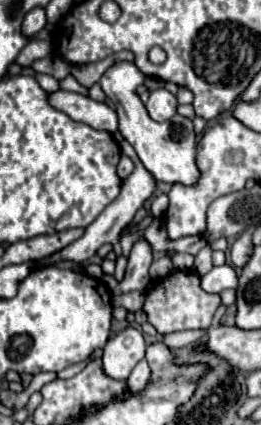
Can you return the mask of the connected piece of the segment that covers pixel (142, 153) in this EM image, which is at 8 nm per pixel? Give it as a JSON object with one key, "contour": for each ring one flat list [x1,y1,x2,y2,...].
{"contour":[[117,63,111,69,107,69,99,81,101,89,105,91,105,95,115,103,117,107,117,115,119,115,119,131,121,135,133,145,133,149,137,151,137,157,141,159,141,163,145,165,145,169,155,177,155,181,161,183,181,183,185,187,193,187,197,185,201,171,197,167,197,135,193,129,193,119,183,117,183,115,175,115,175,119,157,123,149,117,145,105,141,103,139,95,135,93,137,85,141,85,145,79,145,75,141,75,141,71,133,65,133,63]]}

